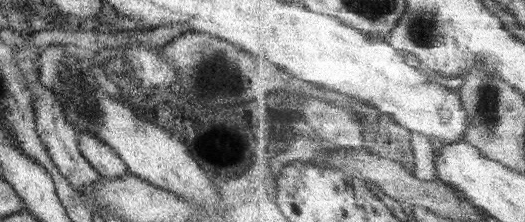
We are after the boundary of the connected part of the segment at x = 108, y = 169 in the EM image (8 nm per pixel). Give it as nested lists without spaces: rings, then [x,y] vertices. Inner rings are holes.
[[[78,130],[77,137],[81,155],[101,179],[118,179],[128,174],[122,159],[95,136]]]

